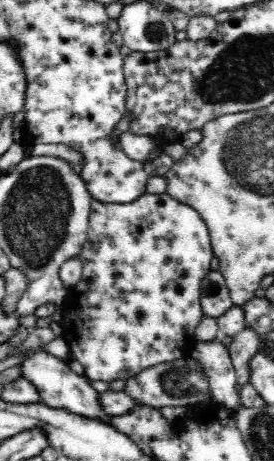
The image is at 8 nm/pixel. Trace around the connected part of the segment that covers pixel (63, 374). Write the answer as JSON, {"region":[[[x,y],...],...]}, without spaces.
{"region":[[[37,352],[20,363],[22,375],[33,382],[35,388],[39,388],[39,394],[43,402],[52,409],[61,409],[73,415],[81,415],[86,419],[99,419],[103,423],[111,425],[113,416],[105,414],[101,406],[101,393],[92,387],[92,381],[87,376],[74,372],[61,360],[47,352]]]}

